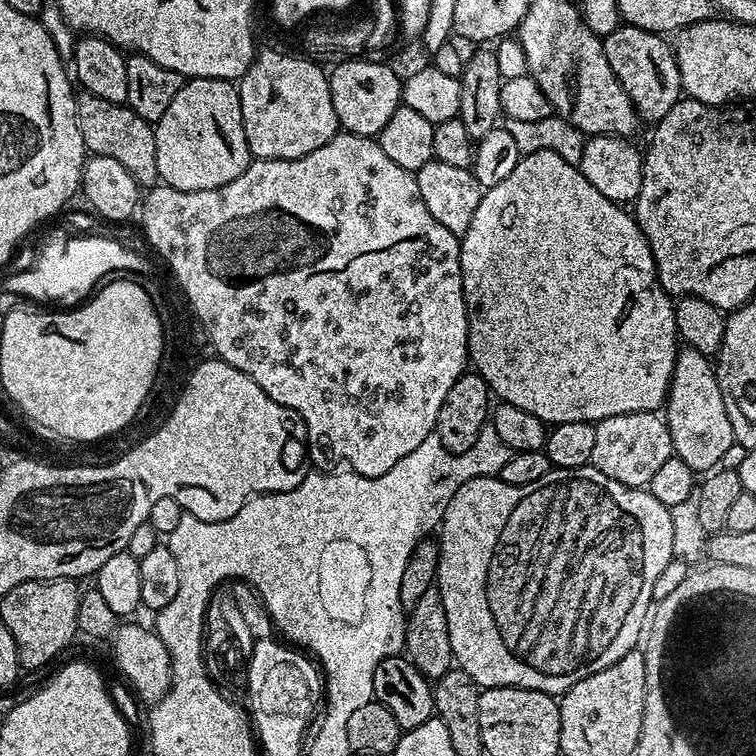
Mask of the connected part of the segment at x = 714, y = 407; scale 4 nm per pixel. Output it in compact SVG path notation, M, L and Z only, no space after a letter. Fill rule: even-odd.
M684 348L677 353L675 370L672 374L671 386L668 388L668 398L665 401L664 417L671 434L673 453L697 473L713 471L735 445L733 427L726 413L721 387L717 384L715 367L711 359L702 355L700 351Z

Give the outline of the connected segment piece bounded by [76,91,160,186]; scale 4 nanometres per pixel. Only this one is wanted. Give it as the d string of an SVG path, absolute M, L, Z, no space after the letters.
M81 91L76 98L76 121L78 130L82 130L82 142L85 149L93 156L114 158L114 162L122 162L126 170L141 186L152 186L160 180L158 174L158 150L154 146L156 129L147 124L127 104L106 102L106 98L98 98L94 94Z

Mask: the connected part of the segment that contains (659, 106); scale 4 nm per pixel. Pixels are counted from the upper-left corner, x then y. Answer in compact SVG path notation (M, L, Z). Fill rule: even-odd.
M621 23L609 36L603 37L606 62L618 78L622 90L636 108L636 115L644 122L666 118L670 106L682 98L678 62L673 45L663 35L650 30L635 28L633 24Z

